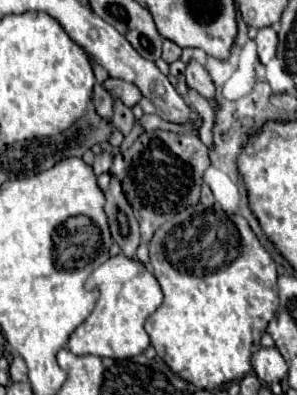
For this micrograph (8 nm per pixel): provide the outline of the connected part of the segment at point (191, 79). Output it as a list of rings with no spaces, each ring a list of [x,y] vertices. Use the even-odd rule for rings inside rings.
[[[191,59],[191,61],[187,63],[187,67],[185,67],[185,79],[187,79],[187,85],[189,85],[191,89],[195,89],[197,93],[201,93],[201,95],[207,97],[207,99],[213,99],[215,85],[213,85],[207,69],[205,69],[201,63],[197,63],[195,59]]]

